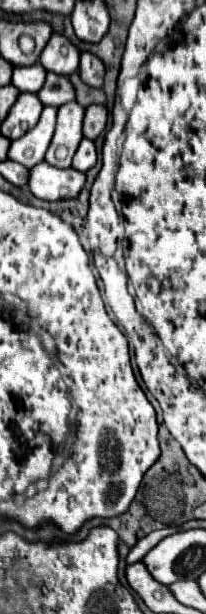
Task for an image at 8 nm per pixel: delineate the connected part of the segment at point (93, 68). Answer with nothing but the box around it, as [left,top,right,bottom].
[79,53,103,87]

